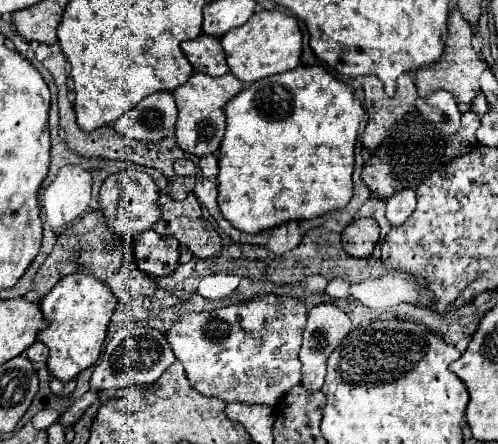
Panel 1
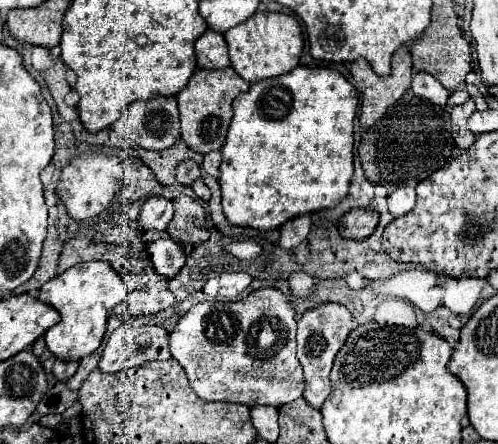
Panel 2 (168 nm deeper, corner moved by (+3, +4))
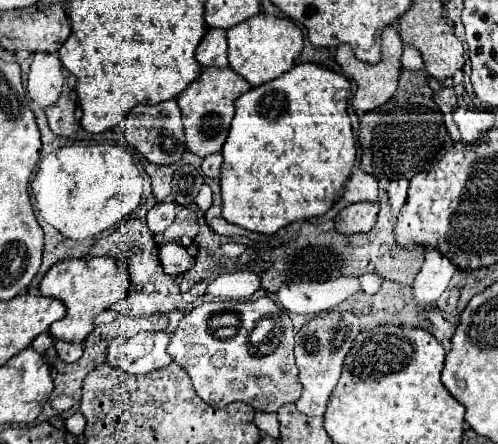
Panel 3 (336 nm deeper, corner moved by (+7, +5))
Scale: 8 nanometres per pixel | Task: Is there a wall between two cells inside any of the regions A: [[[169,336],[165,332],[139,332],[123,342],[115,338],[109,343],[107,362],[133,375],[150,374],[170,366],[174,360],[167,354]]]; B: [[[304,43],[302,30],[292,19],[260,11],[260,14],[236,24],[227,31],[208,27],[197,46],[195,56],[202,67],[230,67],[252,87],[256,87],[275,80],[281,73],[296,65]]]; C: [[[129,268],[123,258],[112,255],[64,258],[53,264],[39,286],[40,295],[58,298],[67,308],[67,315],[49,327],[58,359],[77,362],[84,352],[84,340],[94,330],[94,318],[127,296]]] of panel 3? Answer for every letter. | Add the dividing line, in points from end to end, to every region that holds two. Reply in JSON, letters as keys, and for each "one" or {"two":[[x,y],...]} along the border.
{"A":"one","B":{"two":[[226,31],[227,49],[229,66]]},"C":{"two":[[55,340],[63,339],[65,341],[83,342]]}}

